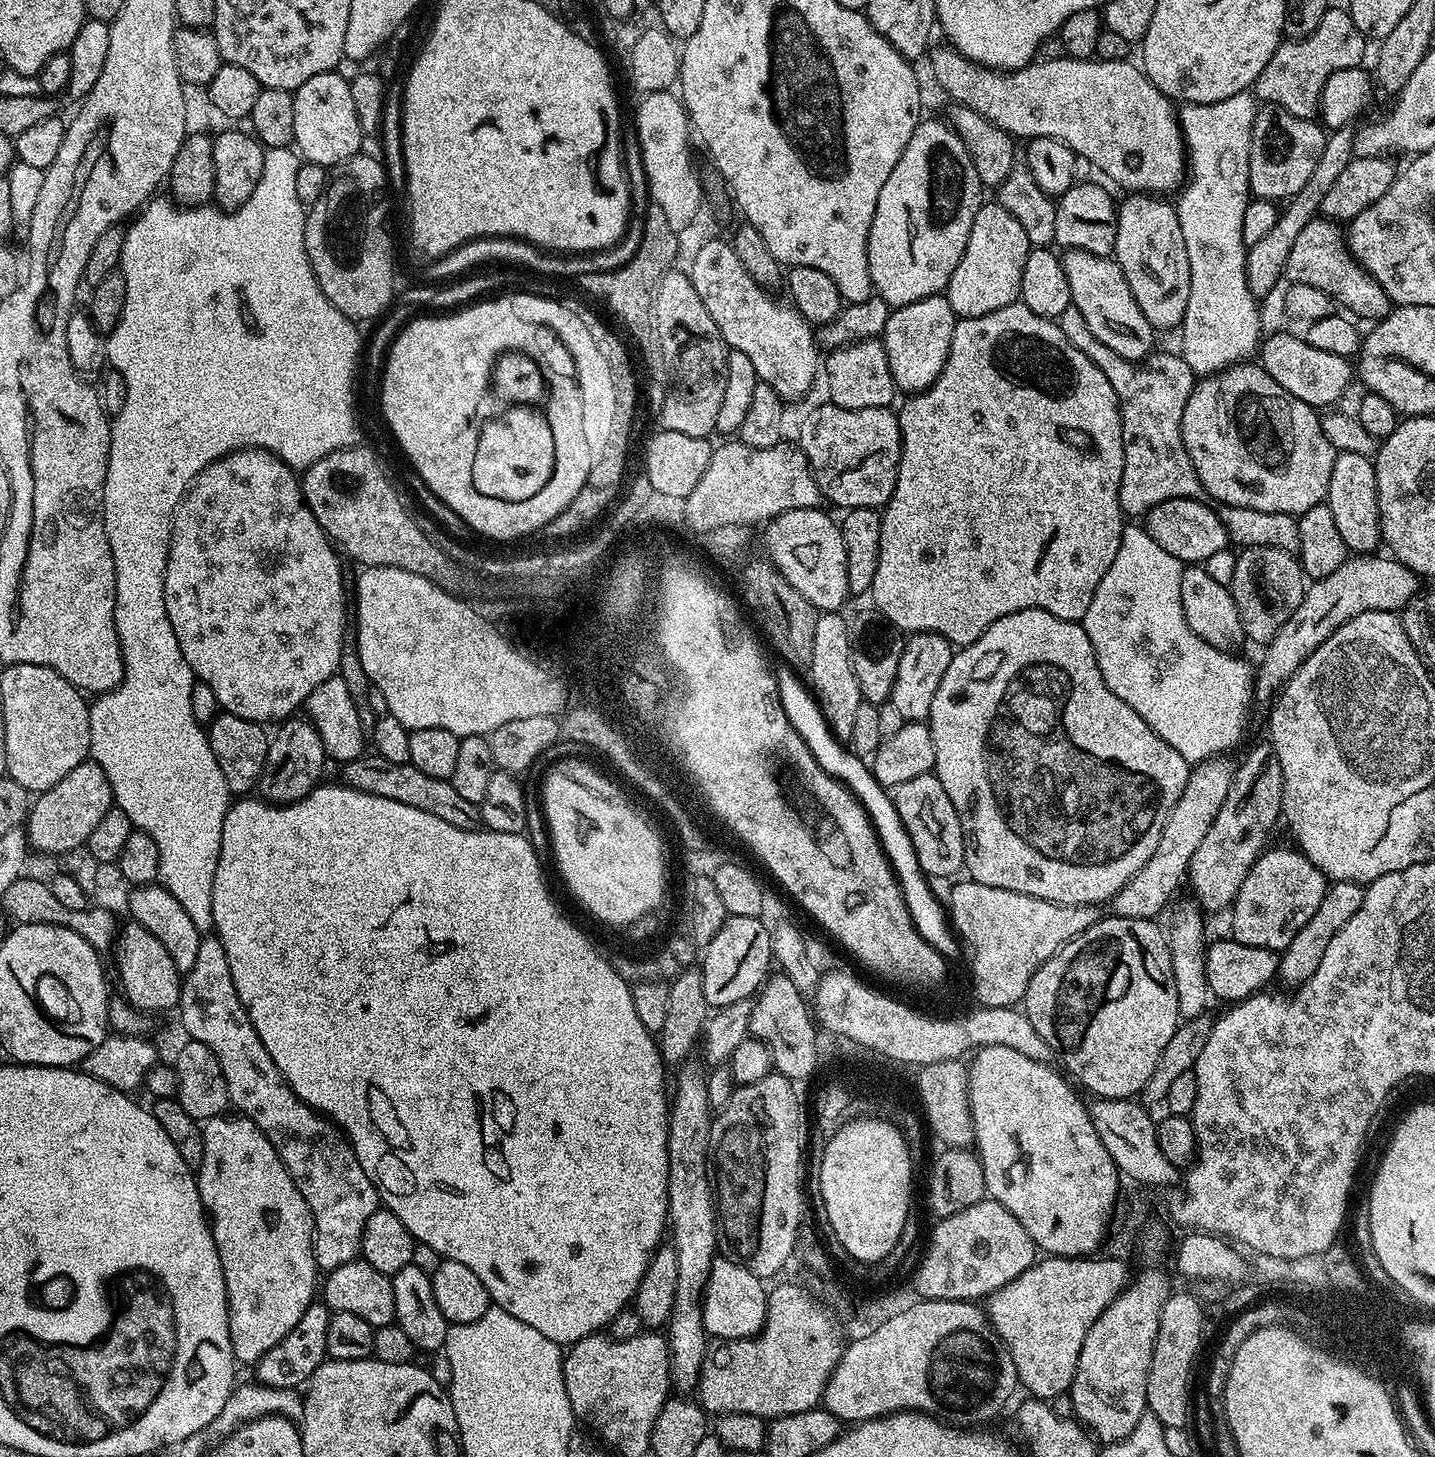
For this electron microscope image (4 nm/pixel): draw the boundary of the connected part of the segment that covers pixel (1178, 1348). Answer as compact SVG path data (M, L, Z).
M1173 1291L1169 1296L1166 1306L1162 1306L1162 1318L1158 1322L1158 1338L1154 1342L1154 1354L1148 1371L1146 1382L1147 1411L1162 1422L1165 1429L1189 1427L1190 1417L1194 1412L1194 1400L1188 1397L1188 1387L1192 1384L1192 1363L1200 1352L1200 1339L1204 1336L1204 1308L1188 1292Z

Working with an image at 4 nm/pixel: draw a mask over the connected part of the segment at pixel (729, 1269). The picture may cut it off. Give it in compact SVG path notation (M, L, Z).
M717 1258L712 1262L712 1269L708 1275L708 1284L704 1288L702 1303L702 1318L704 1319L704 1330L709 1337L721 1340L751 1340L764 1328L764 1319L768 1313L769 1289L764 1288L765 1281L755 1276L750 1270L746 1270L740 1264L727 1258Z

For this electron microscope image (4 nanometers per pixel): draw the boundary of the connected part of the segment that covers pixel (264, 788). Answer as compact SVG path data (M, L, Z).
M289 718L279 725L275 733L271 733L268 741L268 753L264 769L260 775L258 792L270 804L293 804L296 800L304 800L321 783L320 775L324 772L326 753L324 743L307 718Z

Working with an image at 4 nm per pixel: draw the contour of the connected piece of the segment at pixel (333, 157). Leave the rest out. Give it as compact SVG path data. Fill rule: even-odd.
M339 71L314 74L310 82L294 93L294 148L307 163L321 164L324 169L339 166L361 151L360 123L354 111L354 97L350 94L349 77Z

